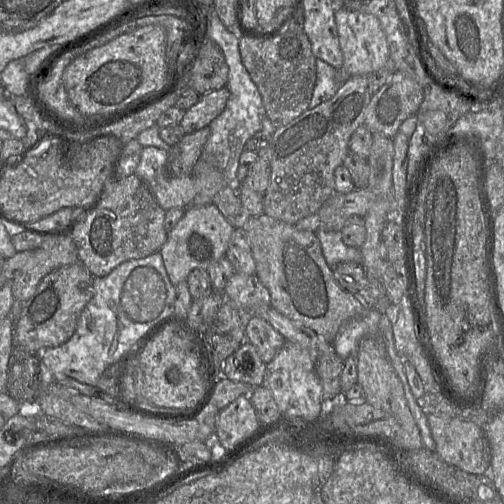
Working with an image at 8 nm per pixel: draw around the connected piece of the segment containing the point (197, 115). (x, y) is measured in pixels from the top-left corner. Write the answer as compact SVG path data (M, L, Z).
M226 86L200 95L198 102L185 111L179 123L185 134L208 126L224 110L229 96Z

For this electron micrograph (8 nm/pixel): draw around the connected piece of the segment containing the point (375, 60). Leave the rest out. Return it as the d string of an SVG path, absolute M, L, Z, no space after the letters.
M340 8L335 11L339 44L343 54L342 69L349 75L369 75L383 68L389 59L386 35L376 16L357 10Z

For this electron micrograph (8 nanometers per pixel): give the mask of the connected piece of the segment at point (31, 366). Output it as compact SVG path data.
M15 345L7 370L7 394L17 402L35 402L42 386L41 369L43 364L38 353Z

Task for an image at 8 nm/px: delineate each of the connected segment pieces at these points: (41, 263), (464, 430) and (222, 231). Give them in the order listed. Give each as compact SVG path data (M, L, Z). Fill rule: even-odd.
M72 235L44 237L42 245L33 251L21 274L12 280L14 299L29 300L45 276L76 263L80 262Z
M427 414L432 437L436 443L435 452L446 463L471 473L482 475L490 470L490 447L483 427L455 416Z
M213 203L185 209L184 216L168 233L167 240L160 249L166 272L174 286L186 281L192 270L207 270L225 257L230 238L235 230Z

